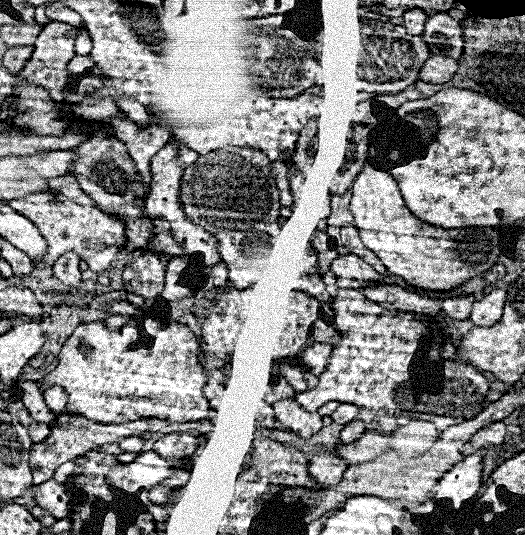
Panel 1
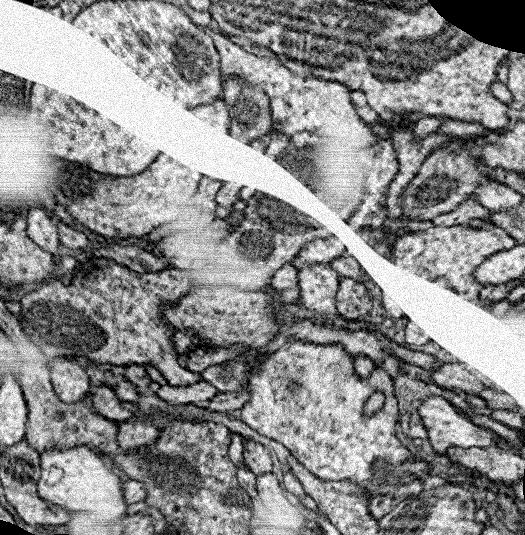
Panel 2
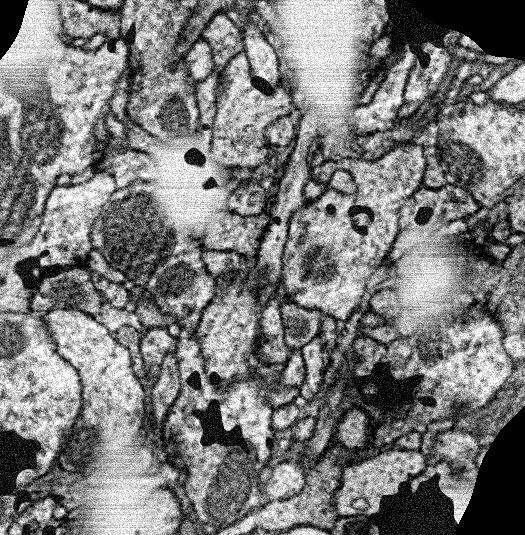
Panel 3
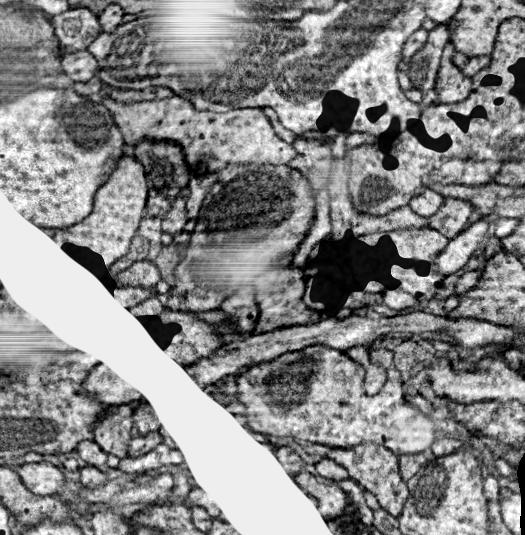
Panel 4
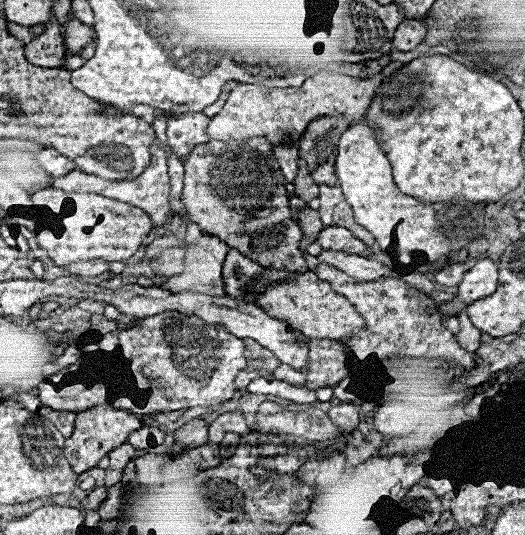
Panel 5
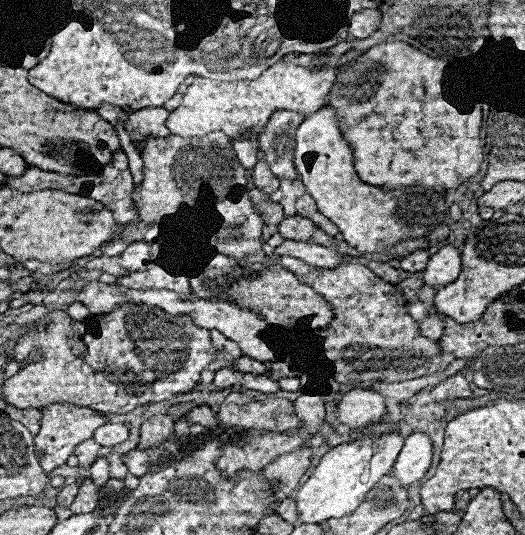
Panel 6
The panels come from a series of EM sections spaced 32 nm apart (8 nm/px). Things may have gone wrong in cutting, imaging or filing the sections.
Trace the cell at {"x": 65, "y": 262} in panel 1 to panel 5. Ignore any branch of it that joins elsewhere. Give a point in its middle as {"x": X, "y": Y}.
{"x": 93, "y": 268}

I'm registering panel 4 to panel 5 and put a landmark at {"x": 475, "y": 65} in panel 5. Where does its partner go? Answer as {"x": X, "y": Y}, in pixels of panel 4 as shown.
{"x": 10, "y": 95}

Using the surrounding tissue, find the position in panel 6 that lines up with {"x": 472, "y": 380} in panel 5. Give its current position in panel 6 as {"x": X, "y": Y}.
{"x": 438, "y": 367}

